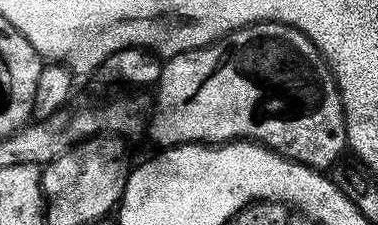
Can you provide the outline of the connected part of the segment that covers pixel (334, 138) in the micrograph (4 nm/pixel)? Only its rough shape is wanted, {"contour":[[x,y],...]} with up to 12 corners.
{"contour":[[237,28],[163,63],[148,133],[283,144],[333,169],[338,83],[300,29]]}

